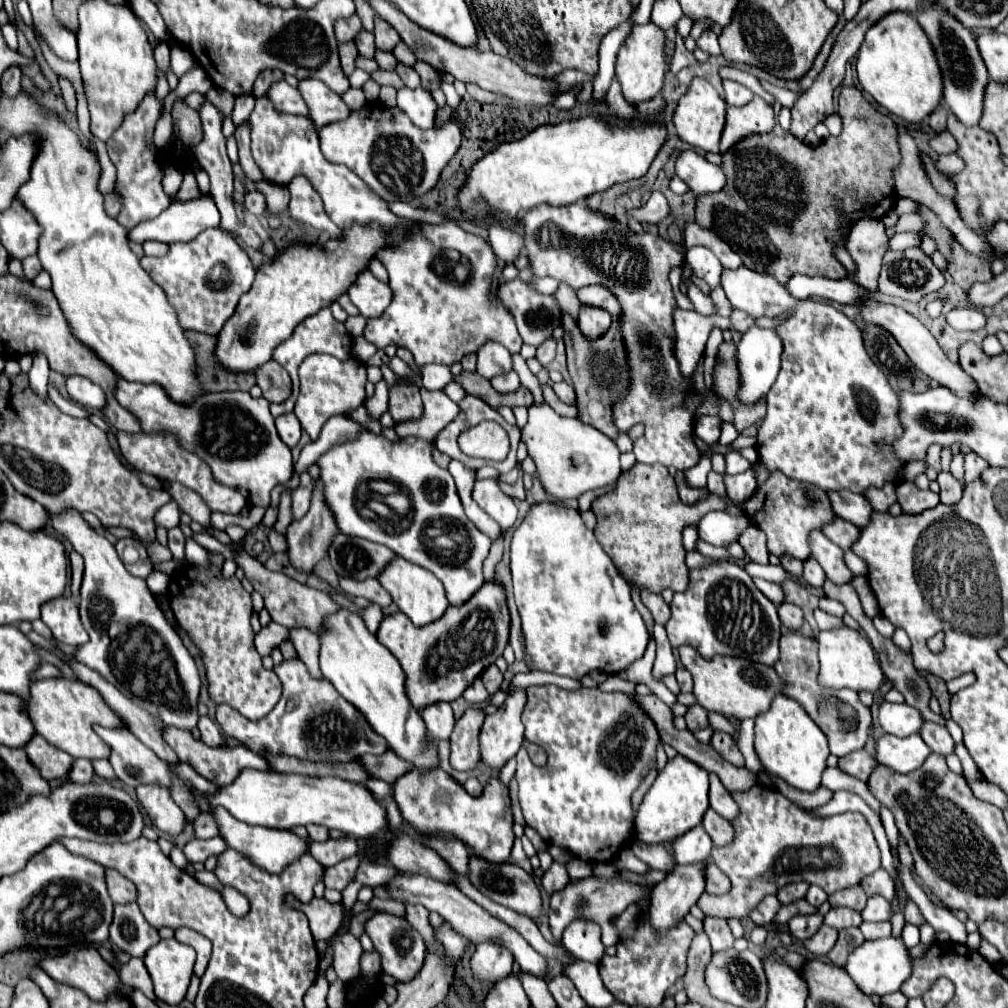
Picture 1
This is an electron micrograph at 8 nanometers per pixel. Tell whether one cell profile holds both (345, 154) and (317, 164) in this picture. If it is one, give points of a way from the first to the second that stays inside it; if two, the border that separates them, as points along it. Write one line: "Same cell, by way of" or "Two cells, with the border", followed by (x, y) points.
Two cells, with the border (318, 130), (321, 151), (326, 160), (334, 164), (347, 166), (368, 187)

